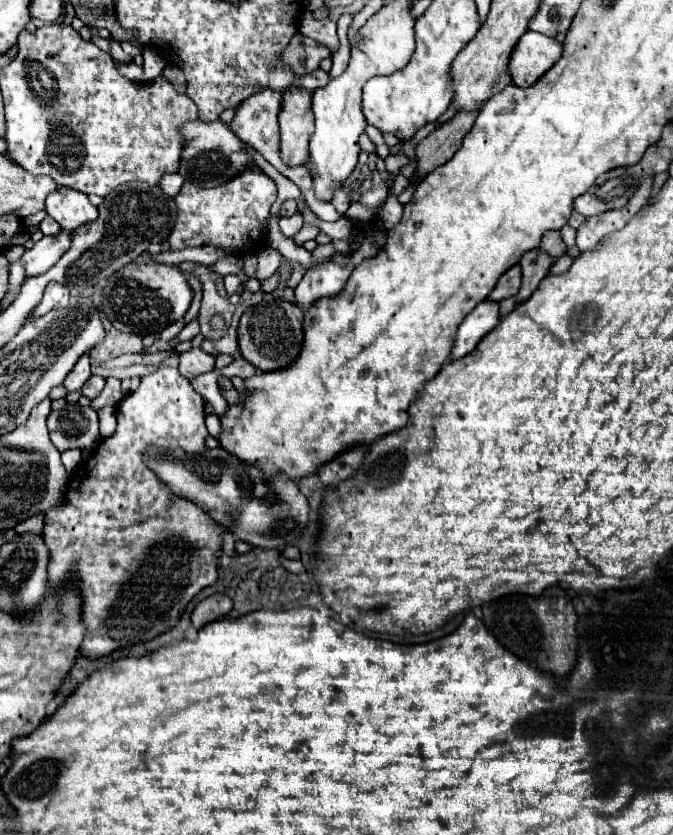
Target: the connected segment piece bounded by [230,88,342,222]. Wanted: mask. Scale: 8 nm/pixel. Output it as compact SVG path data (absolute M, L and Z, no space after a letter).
M260 90L256 94L252 94L250 98L246 98L240 106L238 106L238 112L234 116L234 120L230 122L230 128L246 142L250 144L254 150L258 150L280 174L284 174L286 178L290 178L304 194L306 194L306 202L310 206L310 210L322 218L322 220L328 220L328 222L336 222L342 218L342 214L336 212L336 208L332 204L326 204L326 202L318 202L318 198L314 198L314 192L312 192L312 178L310 178L310 170L306 166L300 166L300 168L288 168L282 160L280 160L280 154L278 154L278 114L282 110L282 98L284 98L284 92L280 90Z

